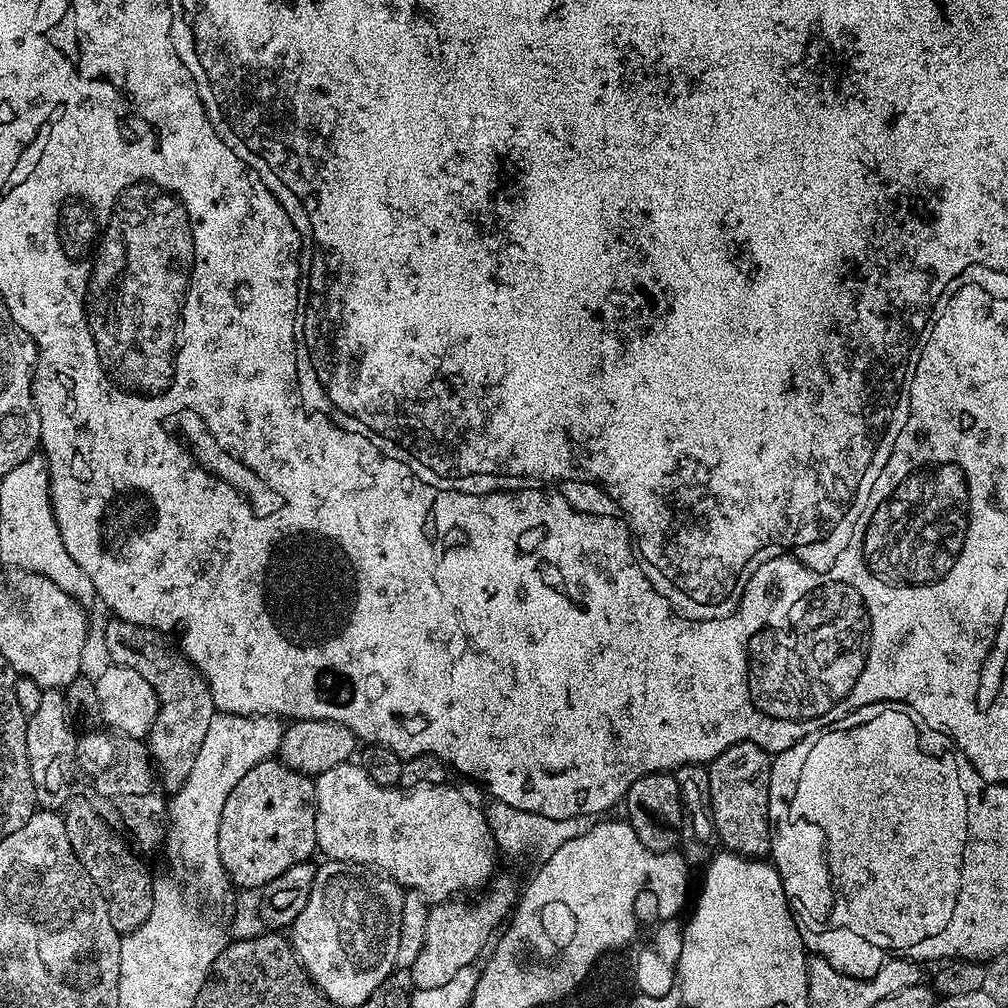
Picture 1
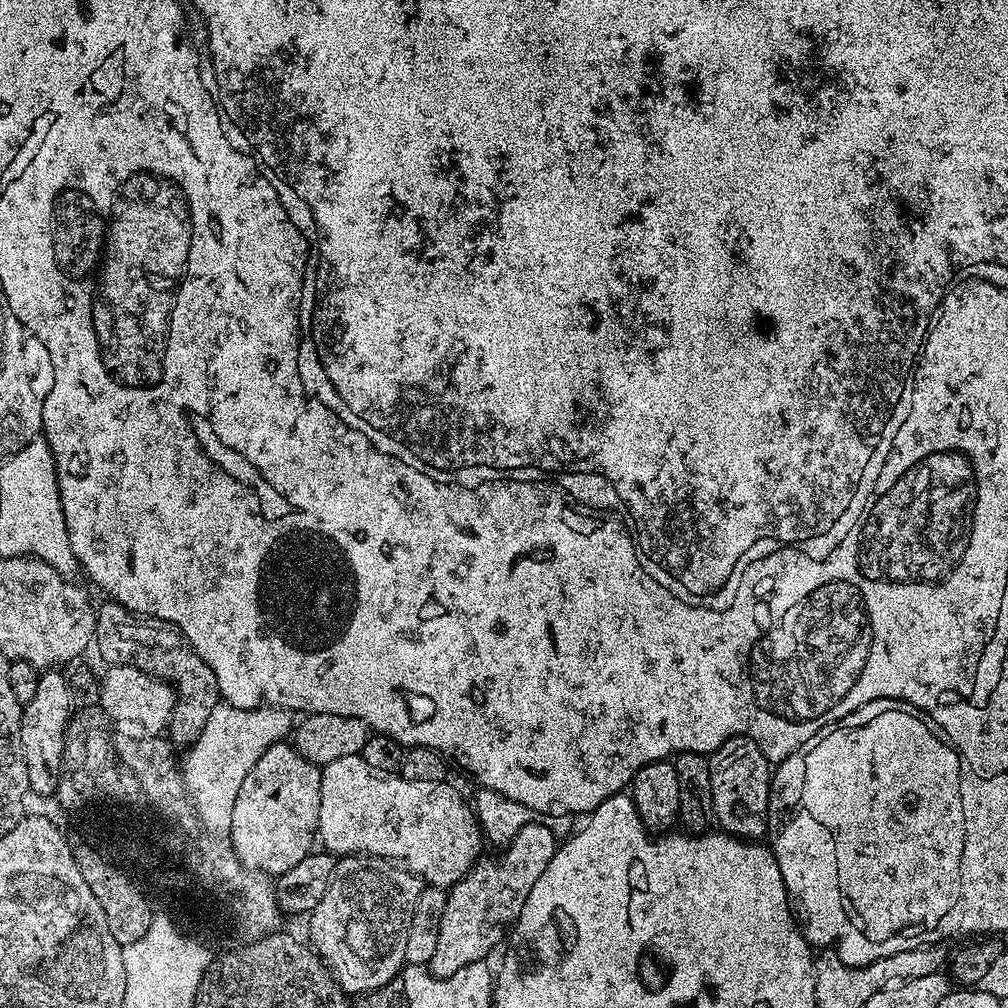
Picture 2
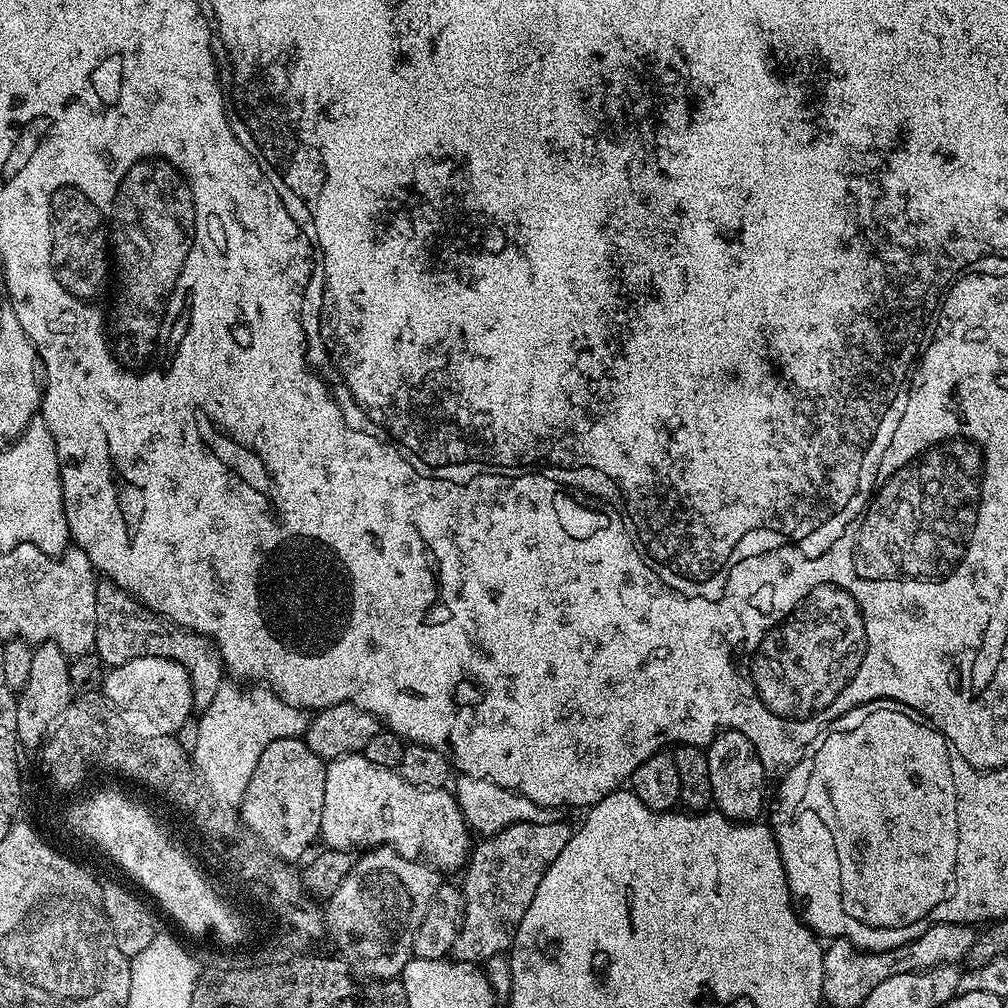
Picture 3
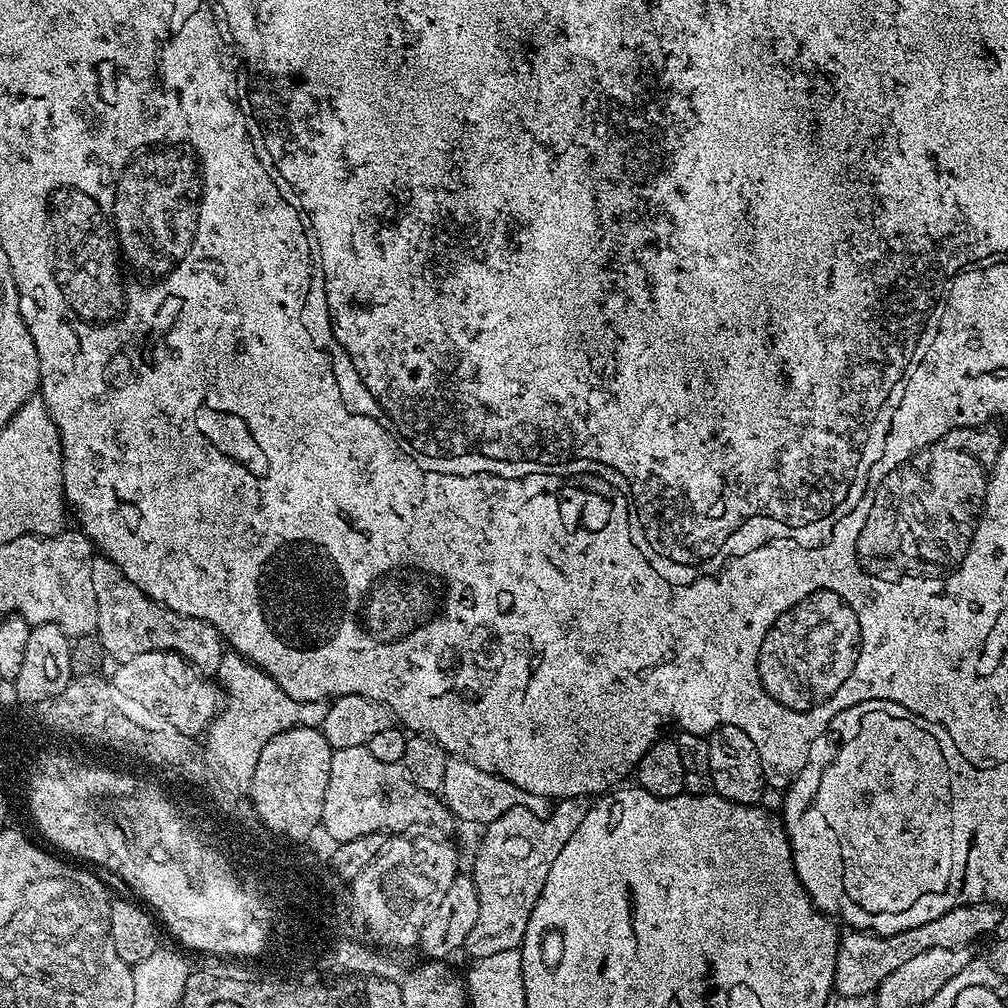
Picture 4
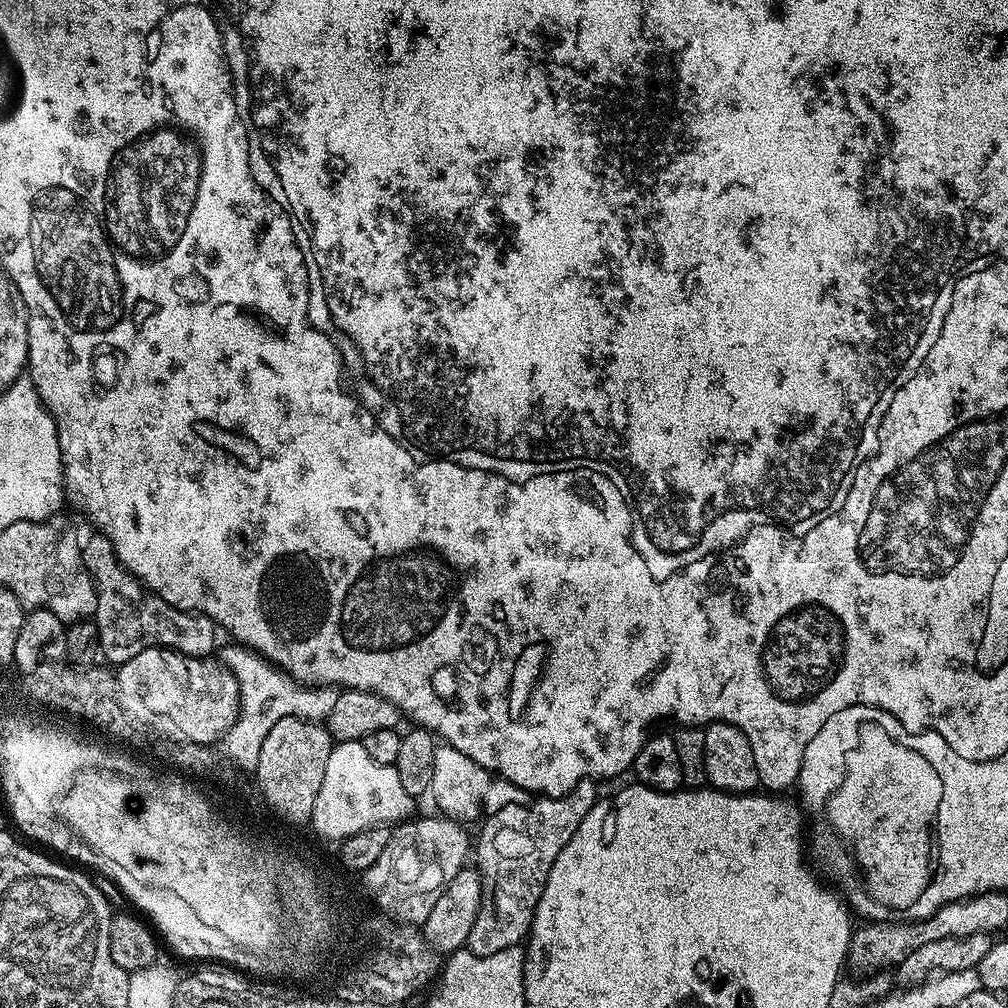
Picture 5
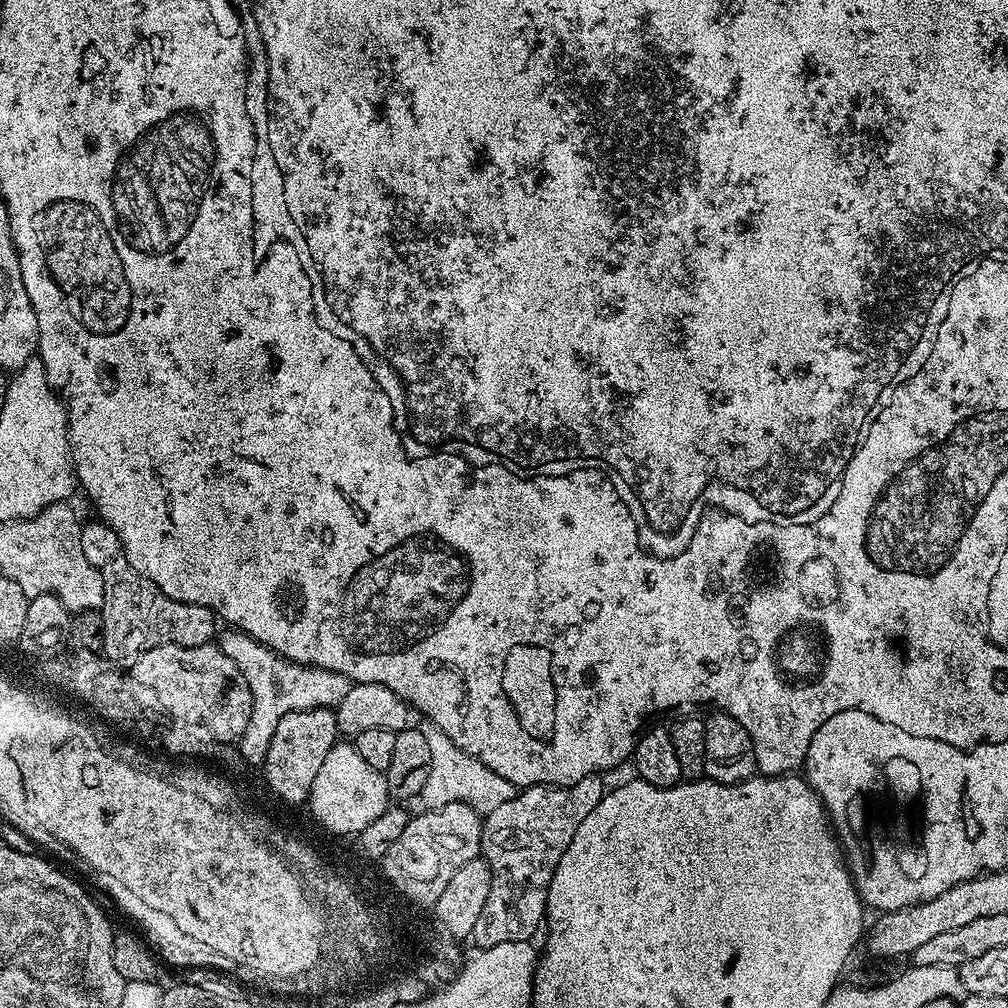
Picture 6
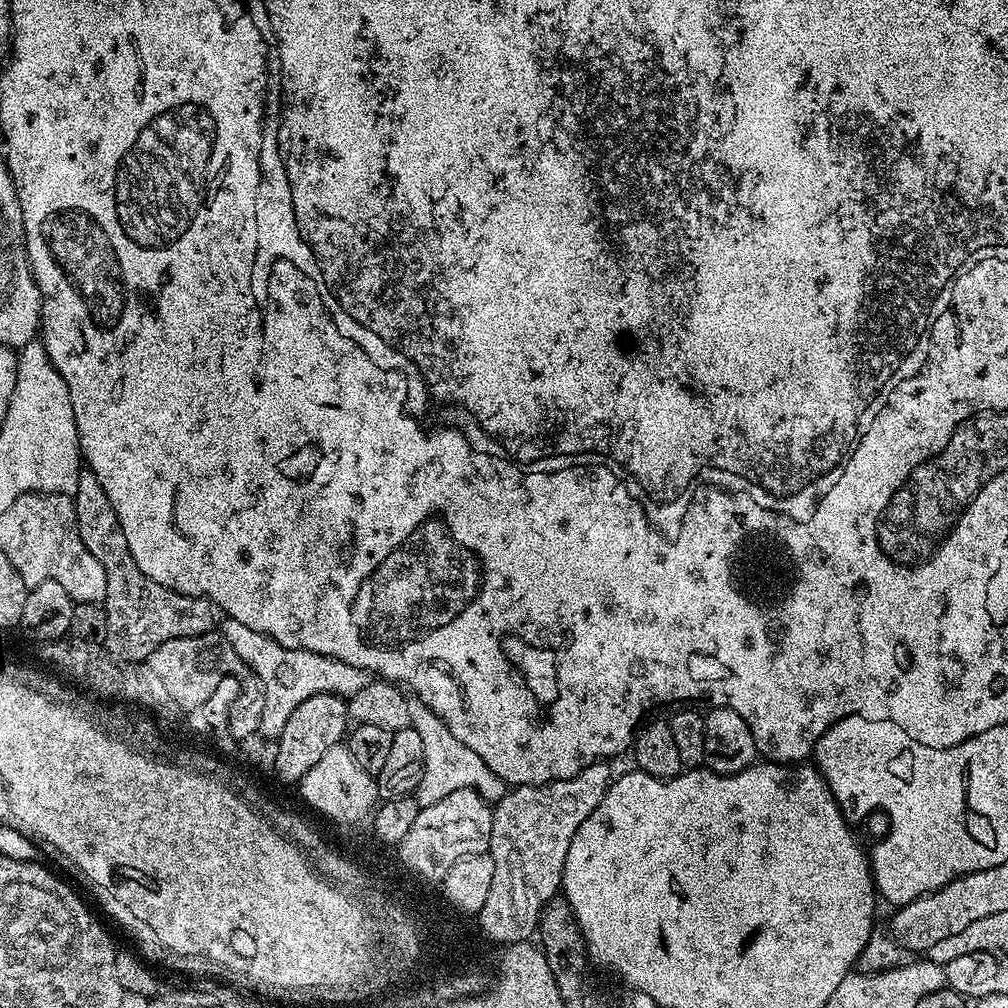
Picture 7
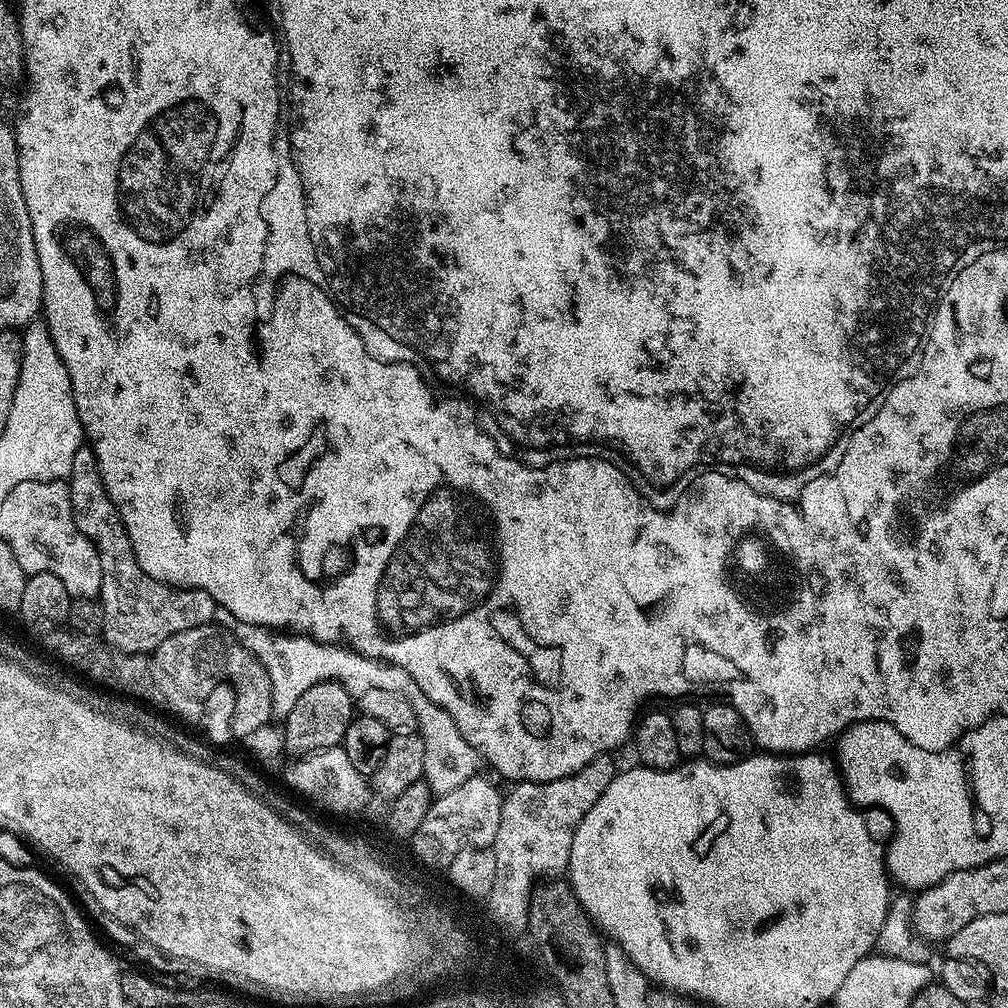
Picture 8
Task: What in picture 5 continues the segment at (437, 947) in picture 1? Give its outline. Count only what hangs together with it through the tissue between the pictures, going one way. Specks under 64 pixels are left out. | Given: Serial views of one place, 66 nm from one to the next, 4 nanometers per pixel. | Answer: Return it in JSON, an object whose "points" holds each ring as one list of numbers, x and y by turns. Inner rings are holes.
{"points":[[581,780,573,792,564,796,511,804,479,825,480,837,474,840,474,864,482,878,484,897,480,900,478,918,470,926,466,946,471,952,479,956,498,954,498,950,517,947,527,937,532,911,538,906,538,898,542,898,550,866,554,866,562,846,574,838,574,830,578,830,582,818,595,806,596,788,597,781]]}

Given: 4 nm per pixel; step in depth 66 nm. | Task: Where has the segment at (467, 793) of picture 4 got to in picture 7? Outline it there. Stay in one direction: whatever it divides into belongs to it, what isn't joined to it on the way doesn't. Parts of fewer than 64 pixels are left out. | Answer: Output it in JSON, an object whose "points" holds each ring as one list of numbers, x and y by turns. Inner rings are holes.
{"points":[[408,696,408,705,410,706,410,727,418,730,422,734,422,754,424,755,424,769,422,770,422,782,417,786,414,793,415,799,421,805,437,804,446,794,454,794,454,790,466,790,473,788,483,800,495,802,504,797,506,785,470,746,465,746,450,734,450,726,430,710,416,696]]}

